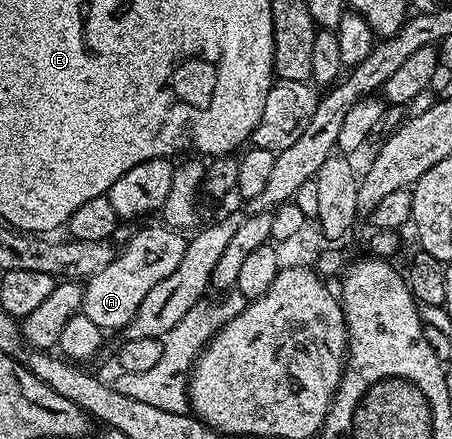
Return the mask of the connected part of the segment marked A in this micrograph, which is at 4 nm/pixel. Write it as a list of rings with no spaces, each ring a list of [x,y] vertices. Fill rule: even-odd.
[[[158,224],[147,225],[144,229],[142,227],[136,228],[135,234],[128,244],[116,252],[113,261],[107,267],[102,268],[100,272],[86,278],[83,285],[81,312],[89,319],[93,319],[93,323],[97,323],[97,327],[101,327],[104,331],[111,331],[111,329],[126,330],[127,325],[133,319],[133,315],[137,315],[137,307],[141,307],[141,299],[145,299],[145,295],[149,295],[149,291],[153,291],[153,287],[157,287],[157,283],[161,283],[161,279],[165,279],[165,275],[170,275],[177,268],[177,263],[181,263],[181,255],[185,255],[187,250],[184,234],[166,224]]]

